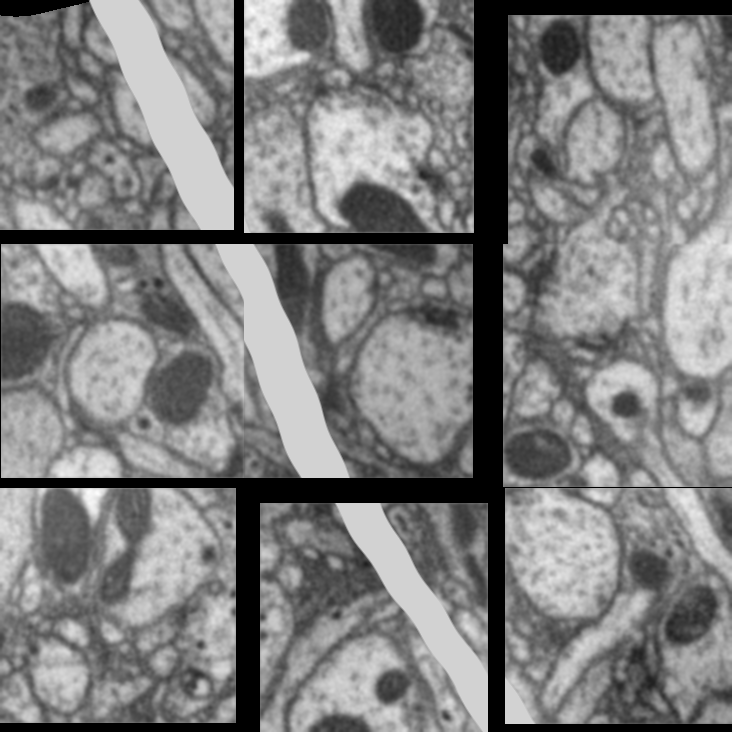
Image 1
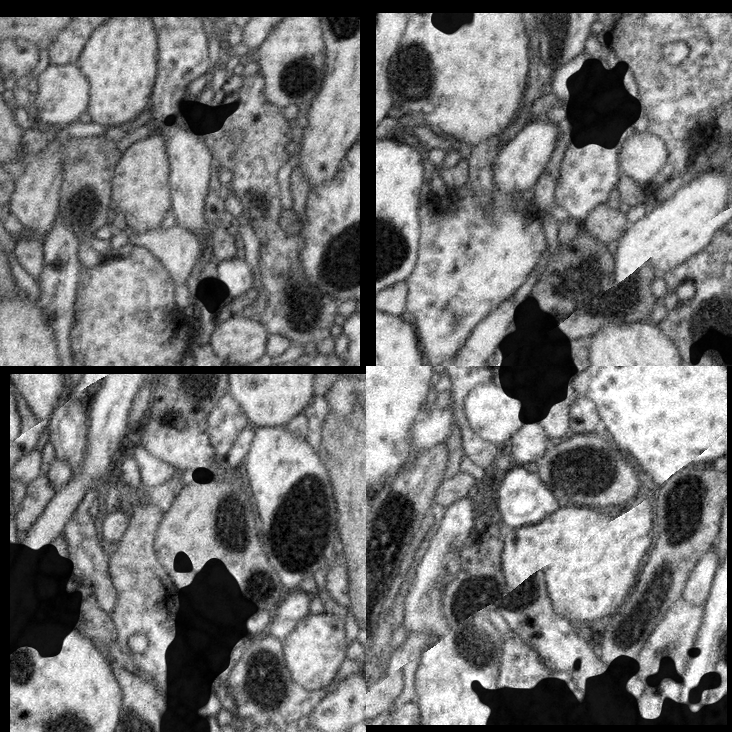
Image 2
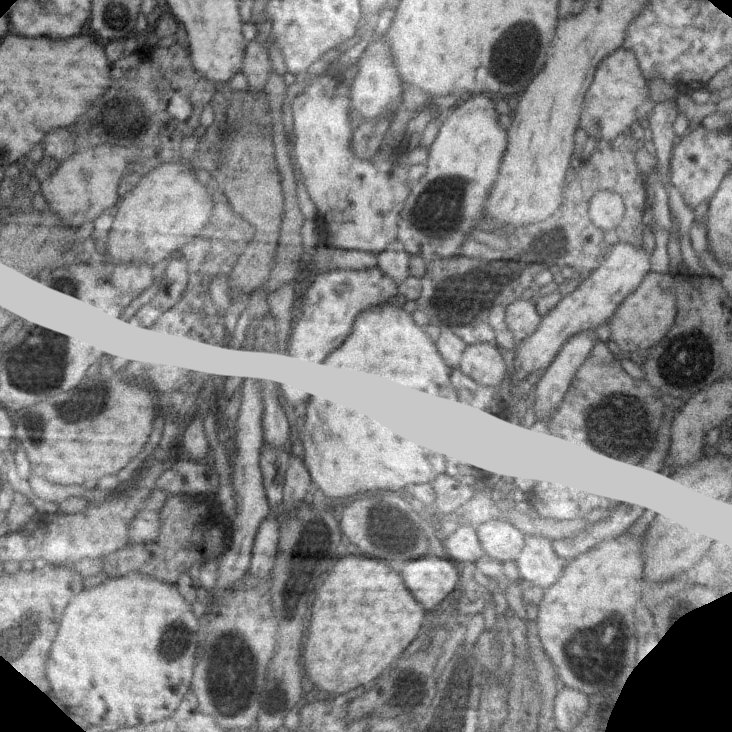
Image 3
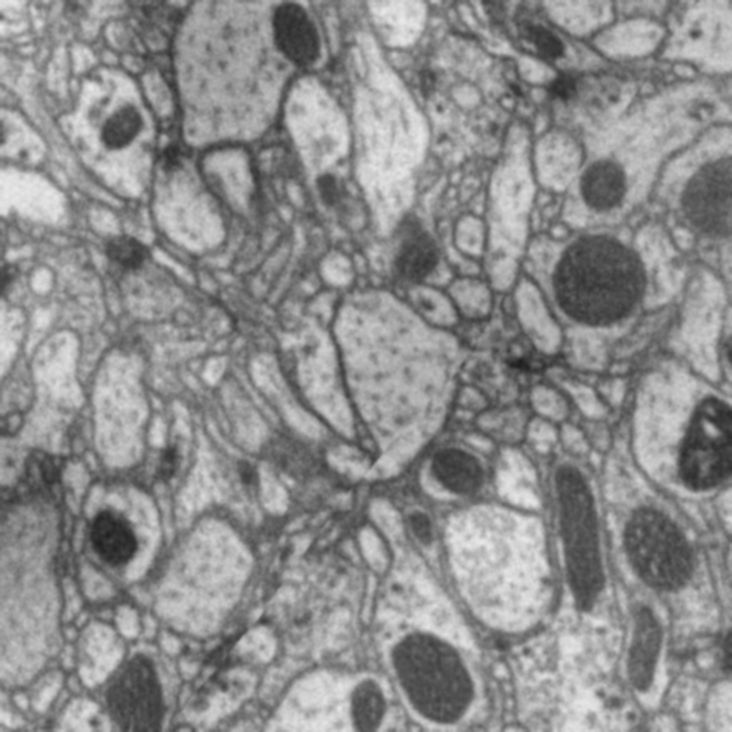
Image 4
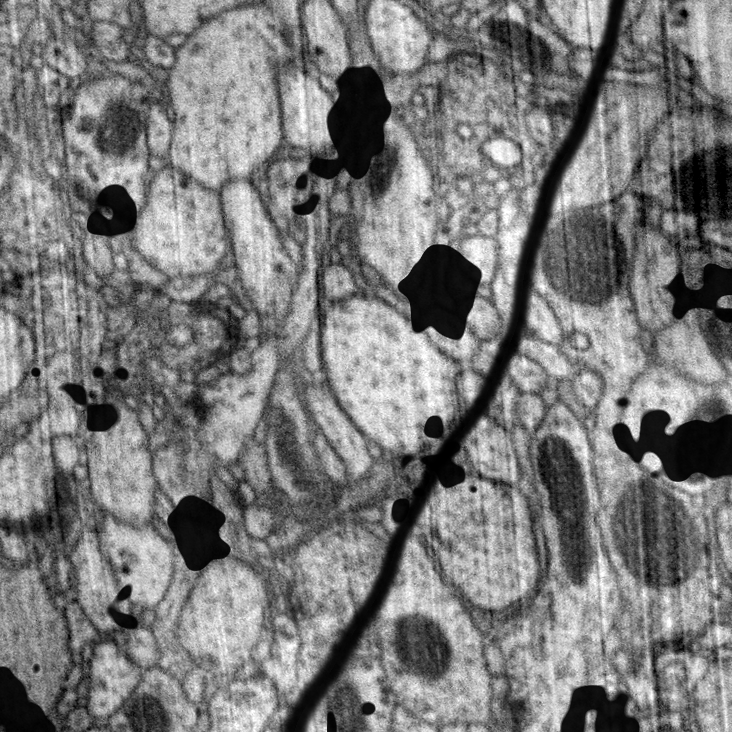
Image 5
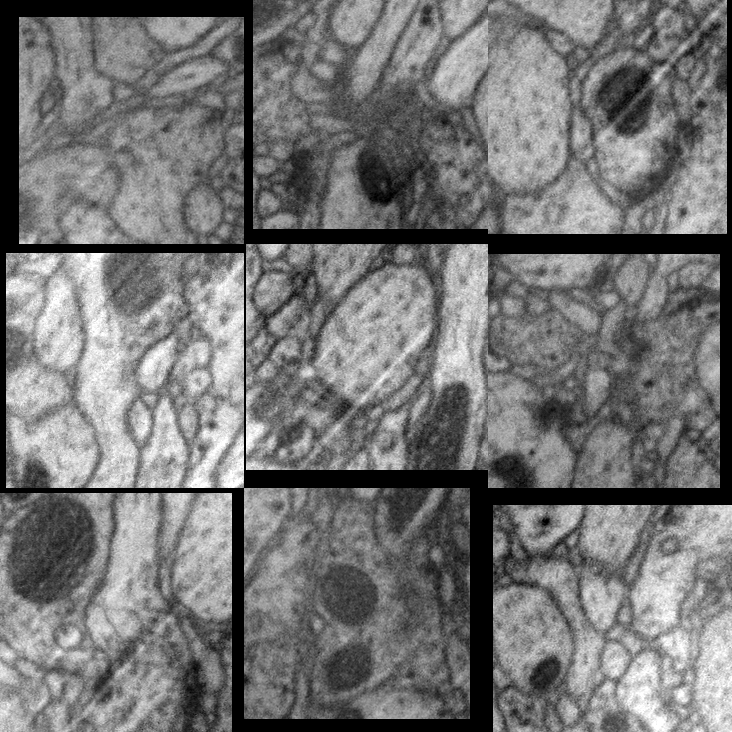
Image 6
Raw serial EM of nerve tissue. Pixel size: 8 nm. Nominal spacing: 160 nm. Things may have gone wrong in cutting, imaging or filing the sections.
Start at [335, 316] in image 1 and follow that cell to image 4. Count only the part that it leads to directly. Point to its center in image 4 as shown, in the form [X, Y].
[318, 371]

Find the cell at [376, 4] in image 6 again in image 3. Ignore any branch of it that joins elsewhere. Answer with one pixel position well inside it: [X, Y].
[618, 97]

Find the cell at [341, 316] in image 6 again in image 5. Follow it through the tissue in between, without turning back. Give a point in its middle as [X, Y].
[395, 385]

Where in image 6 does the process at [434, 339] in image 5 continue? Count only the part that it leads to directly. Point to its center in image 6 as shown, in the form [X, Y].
[293, 320]

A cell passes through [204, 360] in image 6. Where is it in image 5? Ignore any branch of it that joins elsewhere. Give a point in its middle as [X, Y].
[555, 362]

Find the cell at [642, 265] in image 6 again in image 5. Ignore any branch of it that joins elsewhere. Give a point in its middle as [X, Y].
[97, 251]

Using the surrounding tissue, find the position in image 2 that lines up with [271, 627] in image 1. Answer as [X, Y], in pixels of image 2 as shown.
[128, 595]

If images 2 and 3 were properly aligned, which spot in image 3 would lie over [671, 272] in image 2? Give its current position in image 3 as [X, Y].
[206, 101]

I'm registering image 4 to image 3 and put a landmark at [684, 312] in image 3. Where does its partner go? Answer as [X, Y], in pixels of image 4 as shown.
[592, 120]

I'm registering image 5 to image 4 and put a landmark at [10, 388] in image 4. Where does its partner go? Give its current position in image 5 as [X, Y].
[6, 403]

